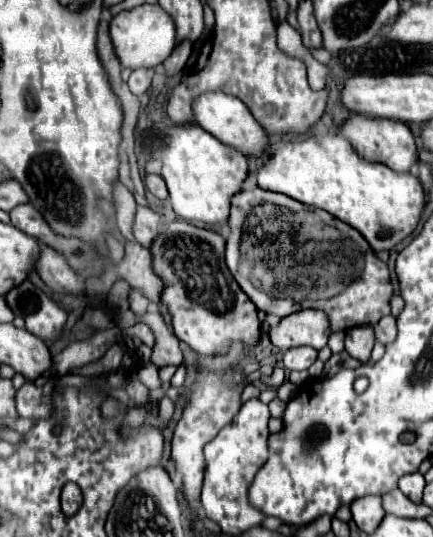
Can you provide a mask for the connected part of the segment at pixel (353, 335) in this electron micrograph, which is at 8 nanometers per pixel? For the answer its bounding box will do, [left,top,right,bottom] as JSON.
[346,327,374,363]

